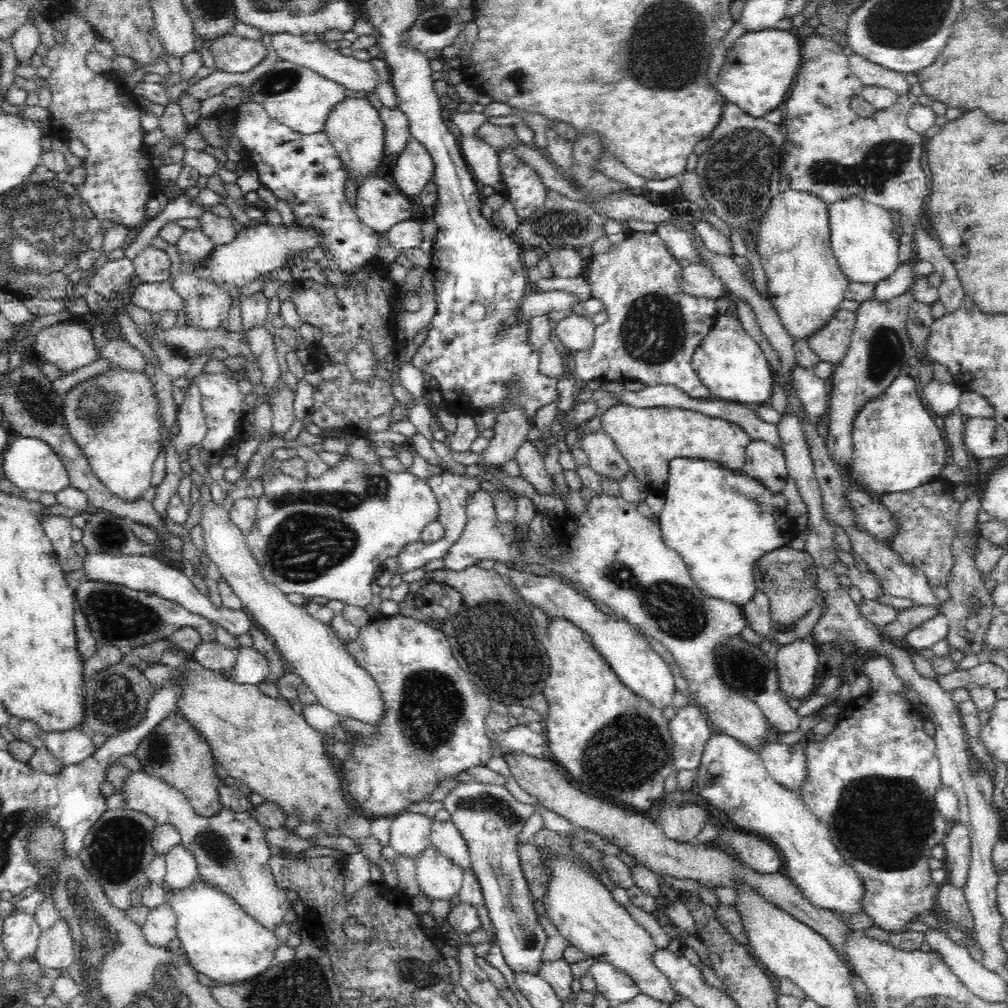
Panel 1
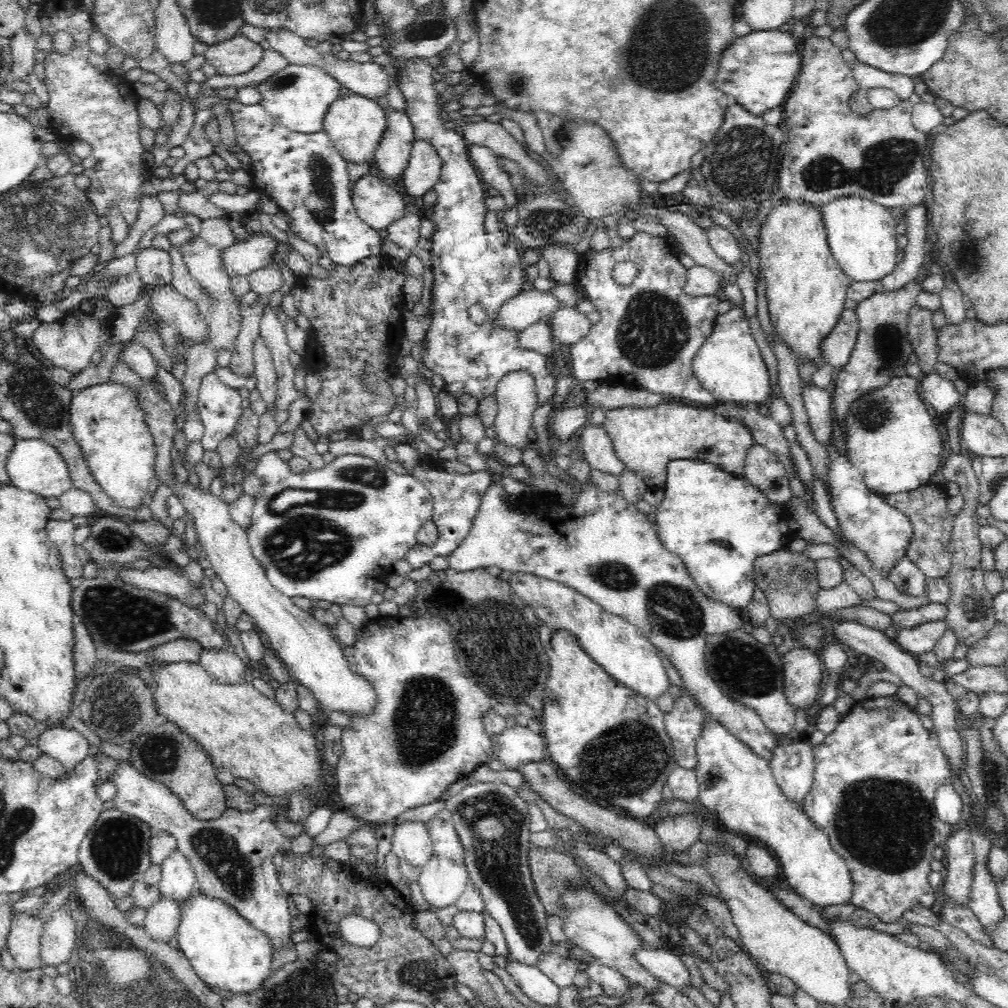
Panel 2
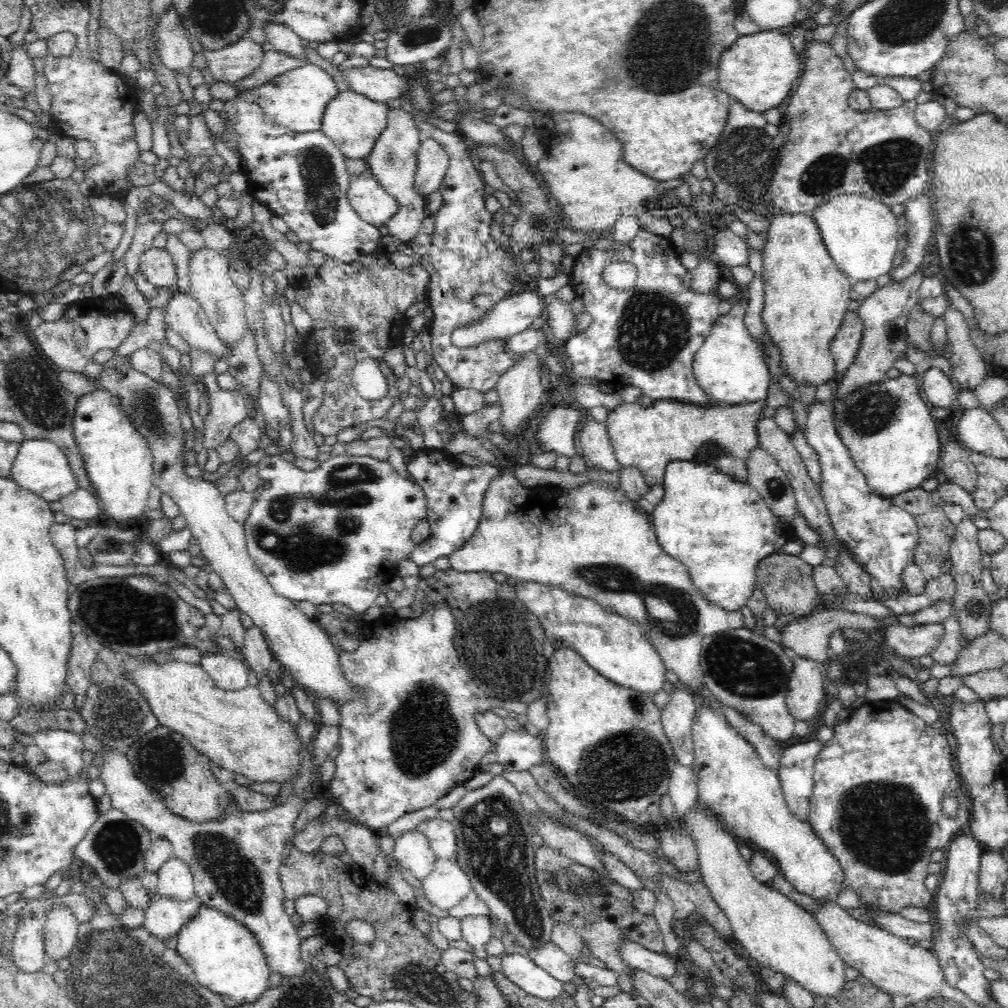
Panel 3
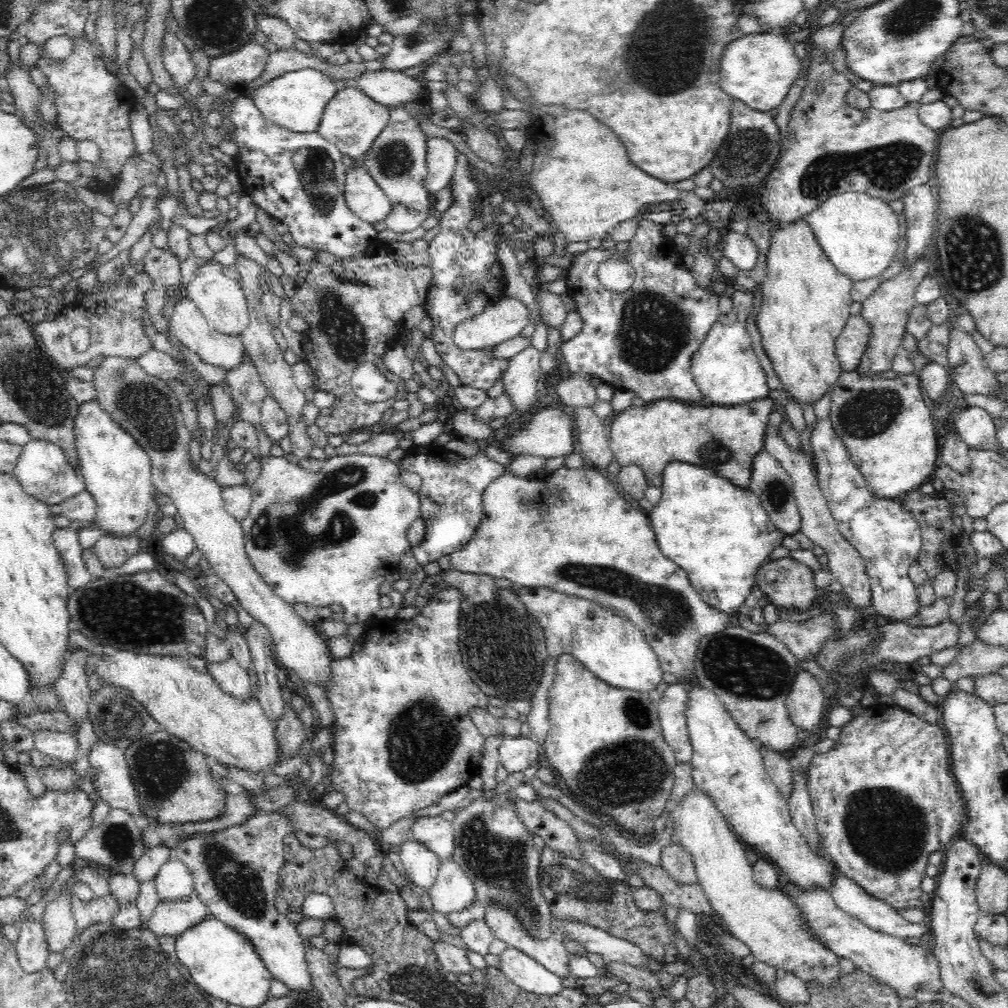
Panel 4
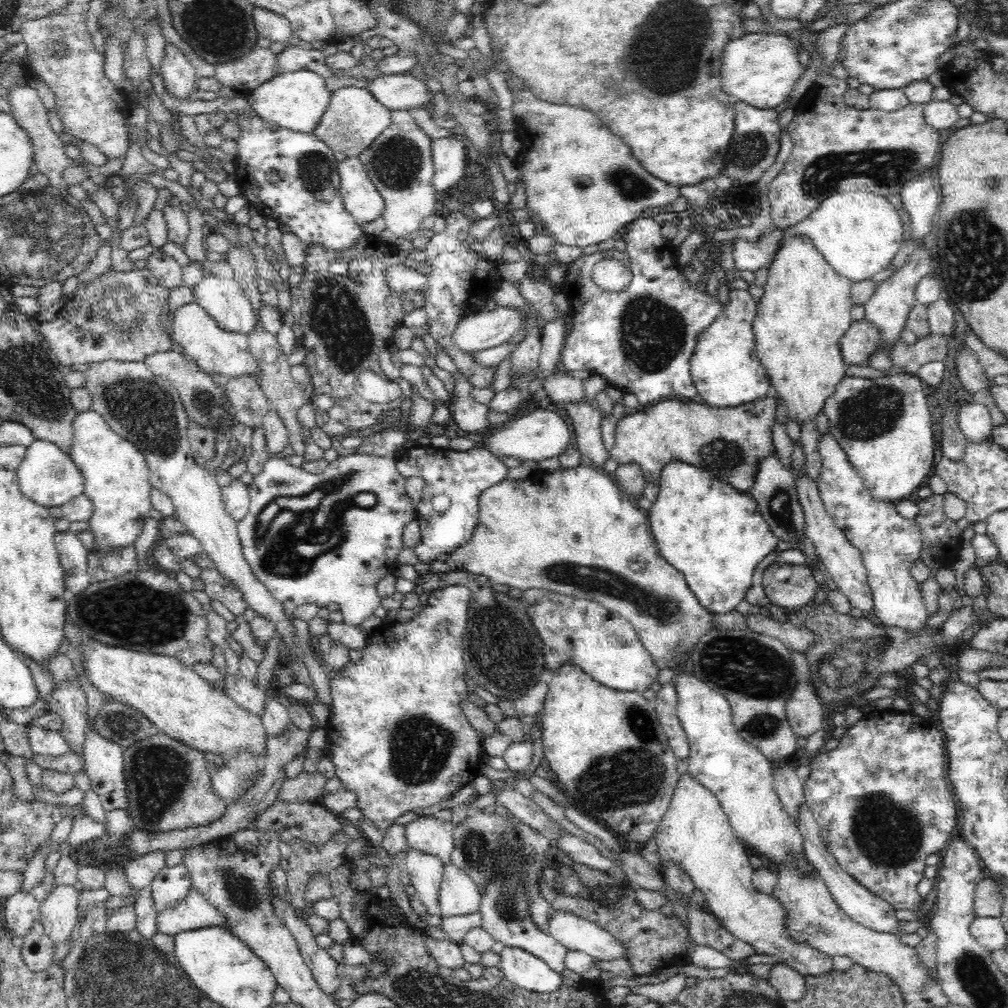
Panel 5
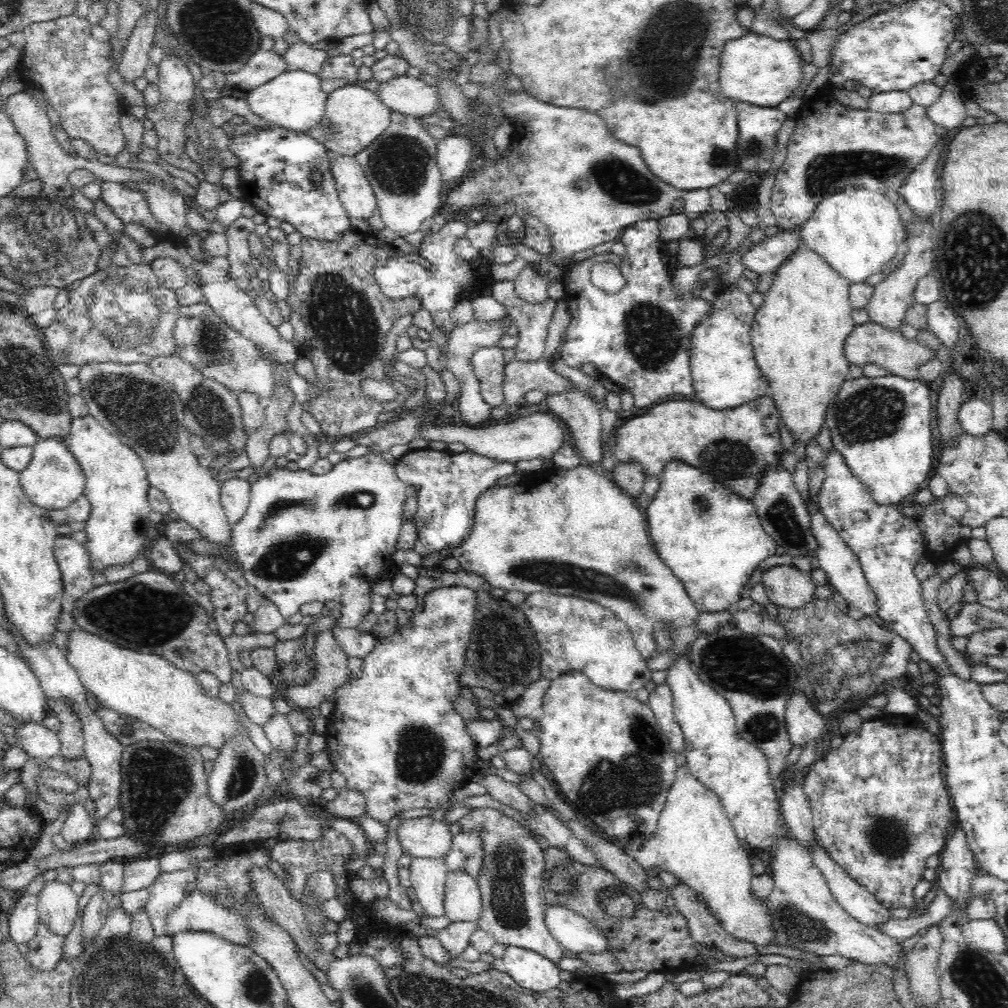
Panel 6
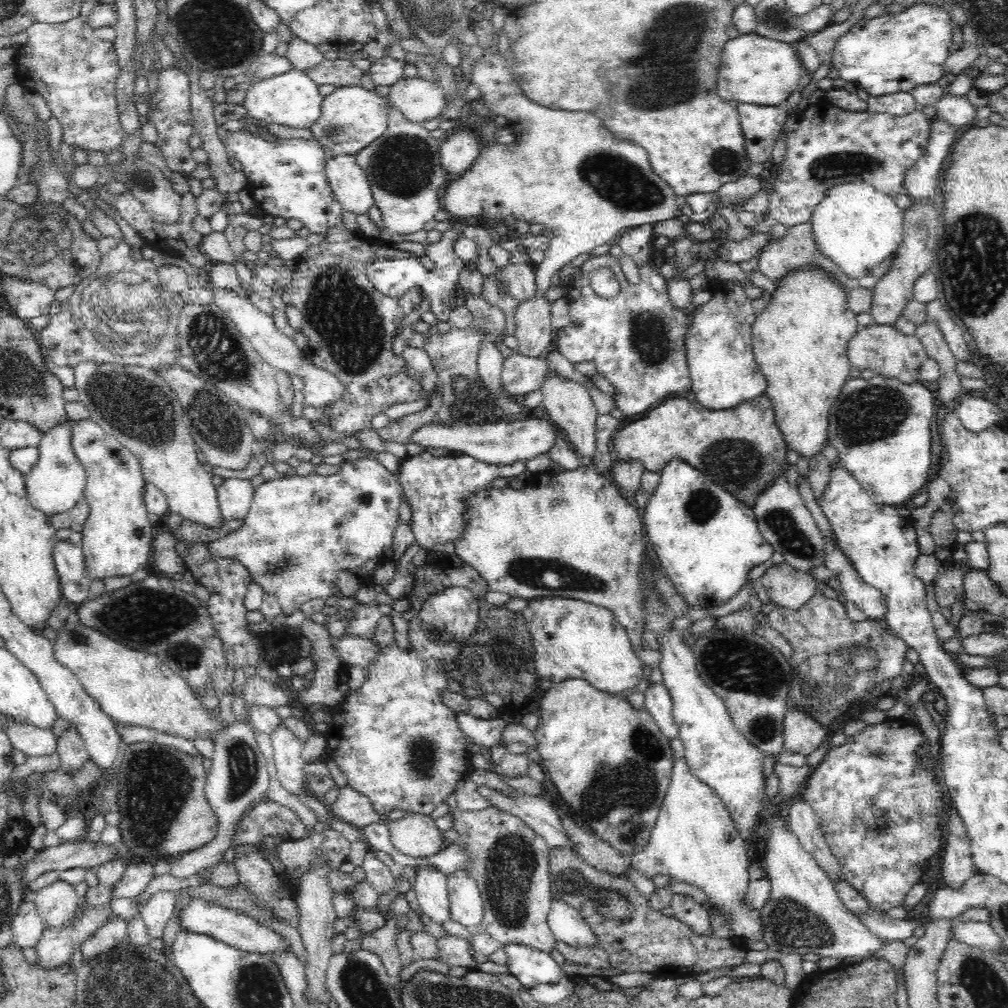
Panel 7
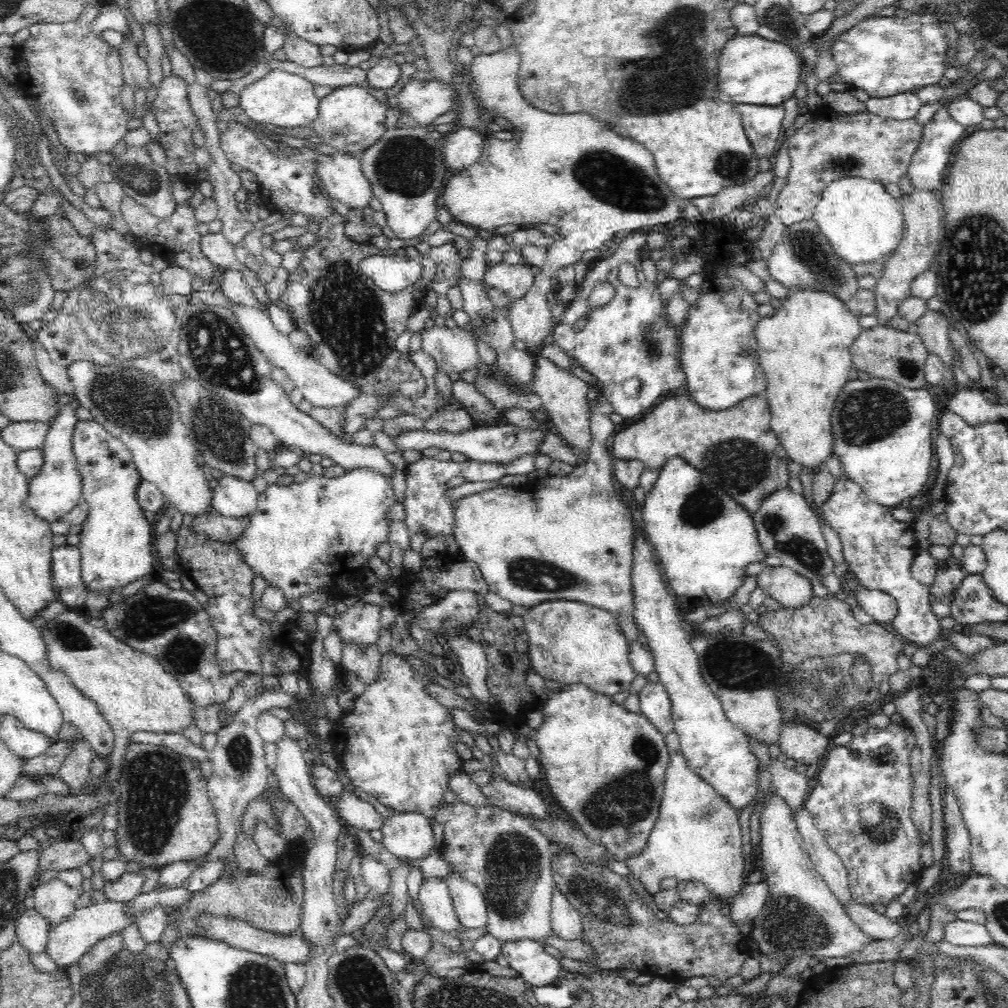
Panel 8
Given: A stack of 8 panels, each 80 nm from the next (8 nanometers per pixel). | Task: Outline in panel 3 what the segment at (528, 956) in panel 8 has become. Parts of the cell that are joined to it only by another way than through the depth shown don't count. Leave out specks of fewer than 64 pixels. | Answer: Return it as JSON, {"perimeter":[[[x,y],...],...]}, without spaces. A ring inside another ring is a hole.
{"perimeter":[[[502,954],[505,976],[518,989],[542,1000],[550,1001],[563,994],[563,986],[557,979],[538,967],[529,957],[519,954]]]}

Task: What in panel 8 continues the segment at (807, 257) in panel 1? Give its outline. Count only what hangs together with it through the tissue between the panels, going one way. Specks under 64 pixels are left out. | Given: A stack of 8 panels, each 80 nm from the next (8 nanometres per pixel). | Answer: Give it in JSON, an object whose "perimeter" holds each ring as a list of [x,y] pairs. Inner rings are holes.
{"perimeter":[[[789,290],[781,303],[771,316],[760,318],[755,328],[757,359],[768,378],[768,388],[763,395],[770,405],[771,429],[778,435],[787,456],[810,468],[810,472],[816,472],[818,466],[832,456],[834,437],[831,416],[841,388],[849,381],[848,374],[853,366],[850,347],[863,329],[847,303],[828,292]]]}

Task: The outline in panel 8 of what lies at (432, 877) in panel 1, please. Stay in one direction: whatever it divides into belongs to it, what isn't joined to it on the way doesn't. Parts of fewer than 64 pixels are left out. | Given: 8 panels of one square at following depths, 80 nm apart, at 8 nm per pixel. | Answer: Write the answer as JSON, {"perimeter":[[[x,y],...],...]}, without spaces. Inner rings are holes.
{"perimeter":[[[451,872],[444,878],[461,926],[466,929],[484,927],[488,924],[488,906],[485,895],[477,886]]]}

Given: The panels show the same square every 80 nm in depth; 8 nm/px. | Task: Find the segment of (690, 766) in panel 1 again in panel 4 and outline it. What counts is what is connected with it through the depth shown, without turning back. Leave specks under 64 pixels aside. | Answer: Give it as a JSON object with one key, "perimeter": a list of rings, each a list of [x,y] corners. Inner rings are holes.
{"perimeter":[[[682,683],[670,684],[663,692],[663,697],[657,702],[659,720],[663,728],[665,741],[674,749],[677,763],[689,764],[693,758],[693,748],[683,718],[683,706],[686,693]]]}

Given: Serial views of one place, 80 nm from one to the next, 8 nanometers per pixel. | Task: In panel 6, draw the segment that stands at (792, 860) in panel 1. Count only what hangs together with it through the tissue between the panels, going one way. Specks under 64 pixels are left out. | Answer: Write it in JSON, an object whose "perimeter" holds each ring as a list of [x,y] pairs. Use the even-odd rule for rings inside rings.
{"perimeter":[[[680,656],[668,668],[675,719],[686,743],[684,753],[688,771],[718,795],[740,841],[765,853],[780,835],[790,833],[781,811],[779,792],[771,784],[766,756],[738,734],[728,701],[702,682],[691,664],[686,656]]]}

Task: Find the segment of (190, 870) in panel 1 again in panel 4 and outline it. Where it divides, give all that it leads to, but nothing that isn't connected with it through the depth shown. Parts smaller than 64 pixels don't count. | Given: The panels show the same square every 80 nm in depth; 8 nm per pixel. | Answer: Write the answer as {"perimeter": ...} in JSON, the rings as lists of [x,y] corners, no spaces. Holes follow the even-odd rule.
{"perimeter":[[[175,857],[160,867],[153,881],[158,898],[168,902],[187,899],[195,891],[192,873]]]}

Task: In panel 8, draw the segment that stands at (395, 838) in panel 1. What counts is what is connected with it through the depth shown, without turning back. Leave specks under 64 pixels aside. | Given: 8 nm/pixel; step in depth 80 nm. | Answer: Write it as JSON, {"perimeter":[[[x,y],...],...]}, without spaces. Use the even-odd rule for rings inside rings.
{"perimeter":[[[423,878],[418,891],[420,910],[430,920],[431,926],[446,930],[456,936],[464,951],[473,949],[475,941],[468,936],[462,937],[466,928],[459,922],[453,900],[444,878]]]}

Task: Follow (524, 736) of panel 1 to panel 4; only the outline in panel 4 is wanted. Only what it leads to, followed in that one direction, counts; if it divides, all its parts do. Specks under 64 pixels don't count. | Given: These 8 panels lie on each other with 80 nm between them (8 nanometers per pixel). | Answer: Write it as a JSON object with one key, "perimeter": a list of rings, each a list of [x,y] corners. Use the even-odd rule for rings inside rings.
{"perimeter":[[[503,735],[499,746],[499,762],[509,773],[522,772],[532,764],[543,762],[542,747],[534,737]]]}

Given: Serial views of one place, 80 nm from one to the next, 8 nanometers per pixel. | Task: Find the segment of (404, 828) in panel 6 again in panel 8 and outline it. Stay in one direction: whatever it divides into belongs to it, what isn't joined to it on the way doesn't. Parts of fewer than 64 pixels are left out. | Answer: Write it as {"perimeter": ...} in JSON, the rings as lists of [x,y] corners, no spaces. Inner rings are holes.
{"perimeter":[[[398,812],[383,818],[382,845],[400,859],[418,860],[434,848],[431,817],[418,813]]]}

